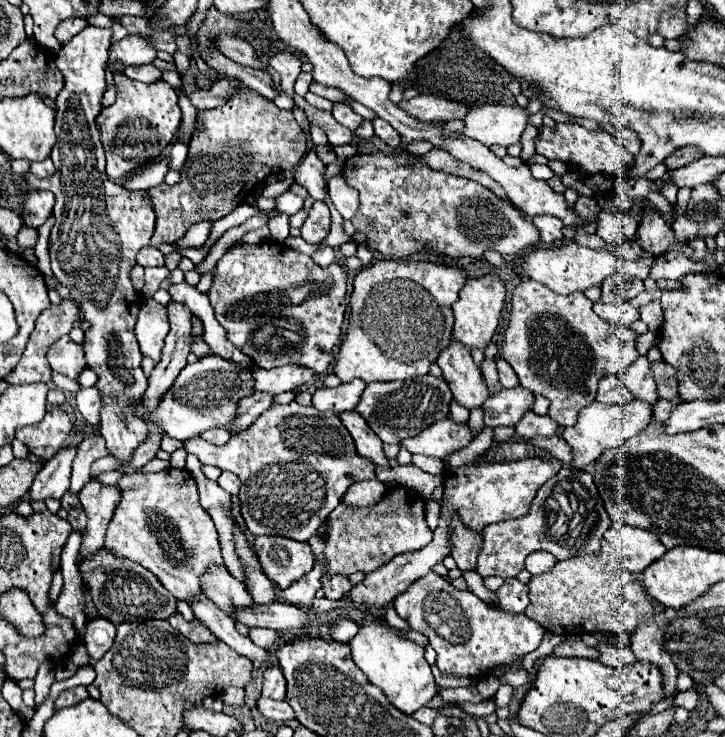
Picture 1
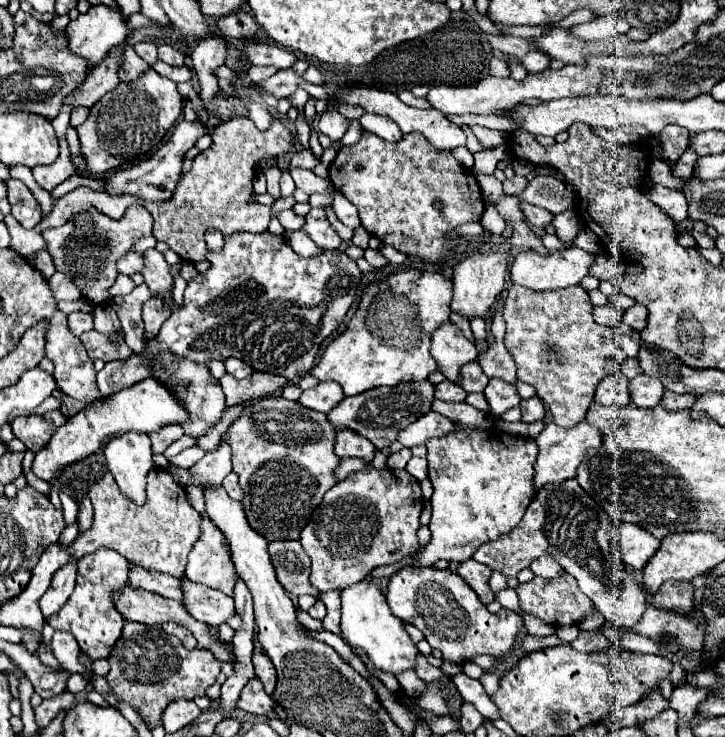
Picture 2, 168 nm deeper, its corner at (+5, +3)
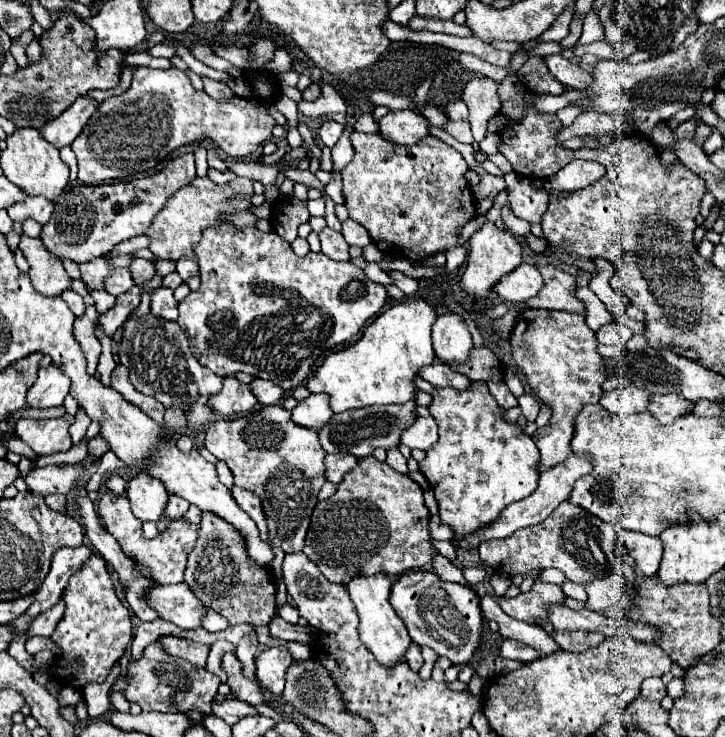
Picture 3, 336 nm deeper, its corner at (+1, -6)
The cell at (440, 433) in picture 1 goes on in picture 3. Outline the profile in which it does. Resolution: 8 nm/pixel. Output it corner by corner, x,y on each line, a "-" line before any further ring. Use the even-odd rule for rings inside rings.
432,416
428,418
418,418
414,422
414,426
406,428
402,434
402,444
408,446
410,450
418,448
418,450
428,450
434,446
434,442
438,440
438,424

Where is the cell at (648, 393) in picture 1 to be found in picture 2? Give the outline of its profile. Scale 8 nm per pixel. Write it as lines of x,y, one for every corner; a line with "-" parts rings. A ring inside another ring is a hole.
634,377
630,381
630,397
636,407
656,407
662,401
664,385
654,377

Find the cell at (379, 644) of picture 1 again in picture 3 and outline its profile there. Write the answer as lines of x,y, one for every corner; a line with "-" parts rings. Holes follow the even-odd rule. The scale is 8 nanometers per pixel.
376,574
376,576
364,576
364,578
352,578
346,588
350,594
352,604
356,606
358,618
360,618
360,626
358,626
358,634
360,634
360,642
376,656
376,660
390,668
396,666
400,660
404,660
412,640
408,638
408,632
404,628
404,622
398,618
398,614
394,612
392,604
390,604
390,578
386,574

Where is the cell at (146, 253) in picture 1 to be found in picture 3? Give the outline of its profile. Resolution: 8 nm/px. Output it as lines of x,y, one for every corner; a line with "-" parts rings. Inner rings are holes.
114,268
114,274
106,278
106,290
114,296
128,292
134,286
134,280
130,276
128,268

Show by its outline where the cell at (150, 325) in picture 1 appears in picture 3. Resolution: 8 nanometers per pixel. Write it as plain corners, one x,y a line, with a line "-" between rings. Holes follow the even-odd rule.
158,288
152,294
152,310
154,316
164,320
176,320
178,318
178,302
172,296
170,288

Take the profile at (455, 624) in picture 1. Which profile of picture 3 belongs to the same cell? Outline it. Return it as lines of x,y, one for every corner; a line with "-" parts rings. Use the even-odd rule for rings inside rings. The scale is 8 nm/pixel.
412,570
402,574
392,586
390,594
396,614
402,618
412,642
430,646
438,656
446,656
452,664
470,662
482,644
484,618
480,598
470,586
442,582
428,570

